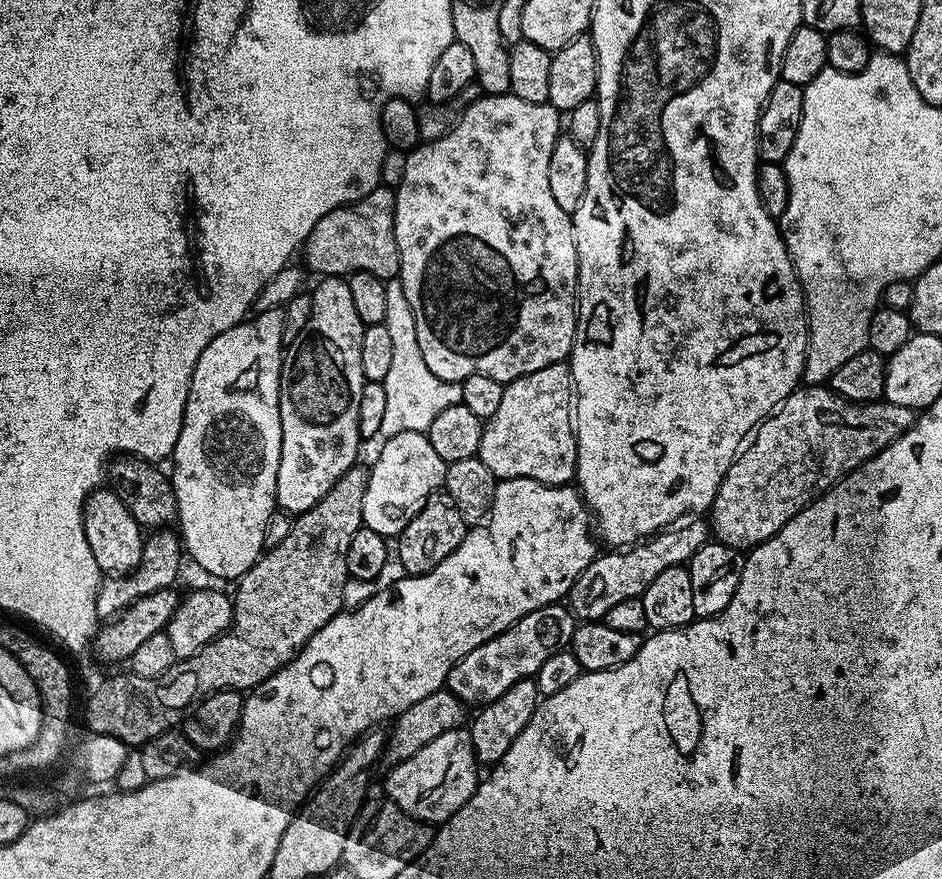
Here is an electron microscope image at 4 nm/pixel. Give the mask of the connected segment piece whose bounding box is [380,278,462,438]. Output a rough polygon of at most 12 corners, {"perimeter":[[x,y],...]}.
{"perimeter":[[402,282],[386,283],[392,364],[380,436],[427,433],[460,403],[418,350]]}

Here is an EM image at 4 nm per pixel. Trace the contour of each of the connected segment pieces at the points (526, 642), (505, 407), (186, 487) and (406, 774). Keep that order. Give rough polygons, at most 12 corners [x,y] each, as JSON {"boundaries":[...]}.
{"boundaries":[[[547,604],[470,650],[447,691],[483,706],[571,645],[577,619]],[[571,367],[506,384],[478,455],[497,481],[576,479]],[[284,313],[198,358],[170,457],[182,548],[239,581],[282,450]],[[472,733],[391,765],[383,795],[439,826],[474,794]]]}

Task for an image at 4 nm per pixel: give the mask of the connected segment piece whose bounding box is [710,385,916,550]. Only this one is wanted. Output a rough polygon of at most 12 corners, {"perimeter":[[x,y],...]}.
{"perimeter":[[797,387],[726,470],[711,535],[756,548],[915,409]]}

